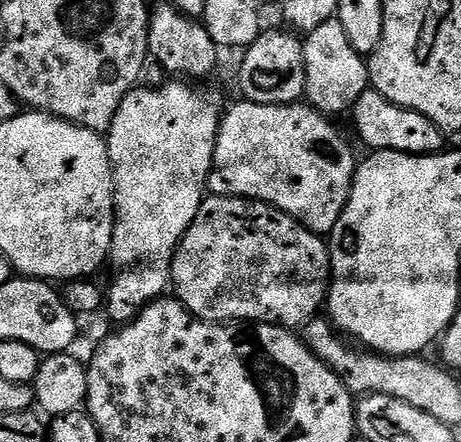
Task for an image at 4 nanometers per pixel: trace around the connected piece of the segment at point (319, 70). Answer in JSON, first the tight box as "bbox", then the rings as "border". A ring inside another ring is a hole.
{"bbox":[303,26,367,118],"border":[[[324,26],[306,33],[303,61],[307,75],[306,103],[328,118],[336,118],[342,112],[350,113],[357,98],[367,92],[367,60],[349,46],[349,38],[345,38],[345,30],[341,27]]]}

